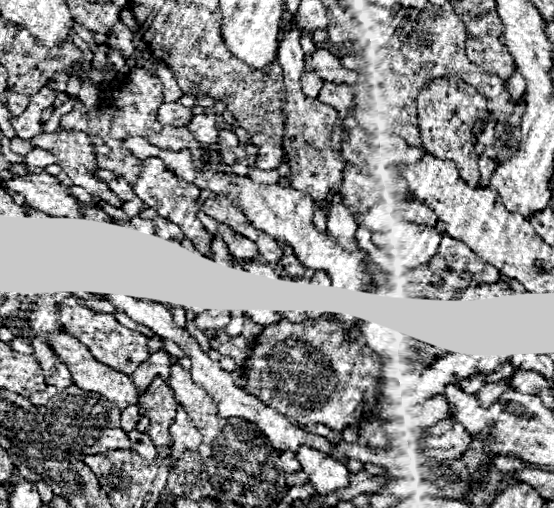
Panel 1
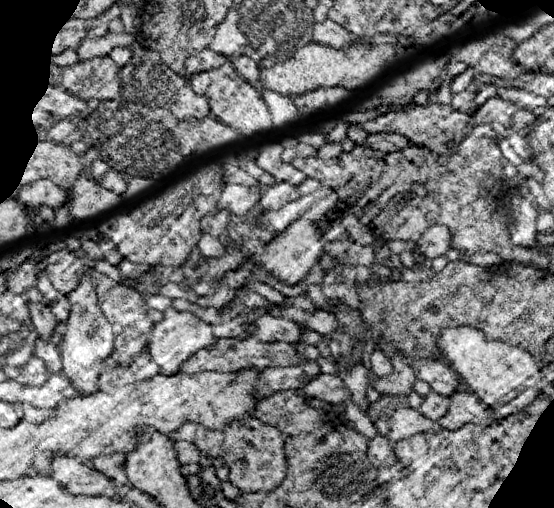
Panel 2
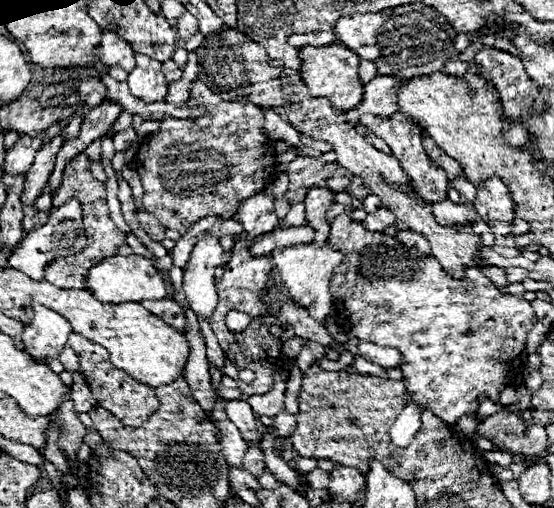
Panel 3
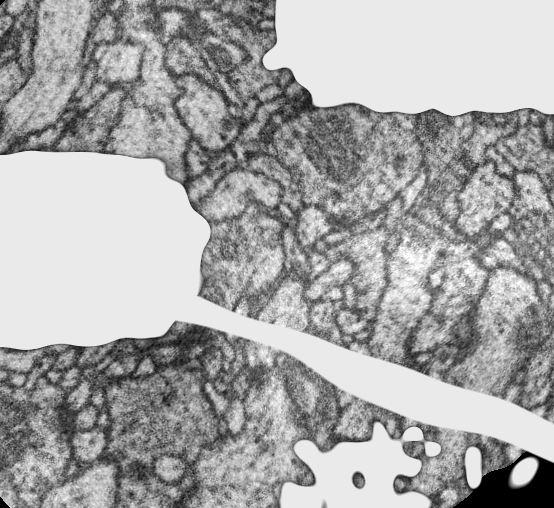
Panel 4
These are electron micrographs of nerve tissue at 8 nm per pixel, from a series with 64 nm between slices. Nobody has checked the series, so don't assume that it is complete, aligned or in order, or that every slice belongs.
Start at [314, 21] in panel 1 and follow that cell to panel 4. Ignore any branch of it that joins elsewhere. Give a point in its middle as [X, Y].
[85, 418]

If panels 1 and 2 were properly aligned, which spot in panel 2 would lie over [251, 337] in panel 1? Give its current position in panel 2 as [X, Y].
[224, 170]

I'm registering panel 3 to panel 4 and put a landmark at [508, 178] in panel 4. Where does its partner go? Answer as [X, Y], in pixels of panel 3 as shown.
[329, 40]

